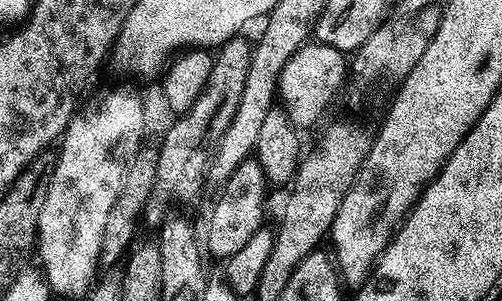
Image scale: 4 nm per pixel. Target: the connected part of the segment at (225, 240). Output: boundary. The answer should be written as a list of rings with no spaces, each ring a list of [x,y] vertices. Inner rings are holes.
[[[248,159],[232,171],[232,175],[221,186],[222,194],[218,202],[210,209],[210,222],[206,225],[206,237],[204,233],[204,249],[219,259],[225,259],[236,255],[256,231],[263,228],[262,216],[266,213],[266,189],[268,182],[260,163],[256,159]]]

